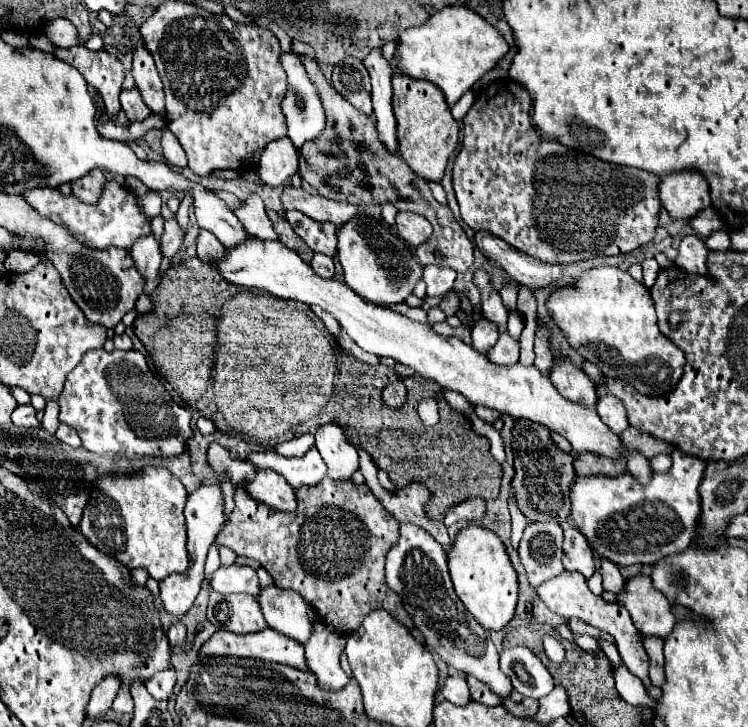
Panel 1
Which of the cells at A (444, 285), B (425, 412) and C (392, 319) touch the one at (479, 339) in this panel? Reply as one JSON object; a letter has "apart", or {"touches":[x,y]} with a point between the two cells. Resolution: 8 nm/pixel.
{"A":"apart","B":"apart","C":{"touches":[477,351]}}

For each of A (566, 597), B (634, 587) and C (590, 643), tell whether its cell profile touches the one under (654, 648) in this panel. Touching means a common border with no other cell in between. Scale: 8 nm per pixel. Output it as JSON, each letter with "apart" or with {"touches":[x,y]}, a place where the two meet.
{"A":{"touches":[648,659]},"B":{"touches":[653,635]},"C":"apart"}

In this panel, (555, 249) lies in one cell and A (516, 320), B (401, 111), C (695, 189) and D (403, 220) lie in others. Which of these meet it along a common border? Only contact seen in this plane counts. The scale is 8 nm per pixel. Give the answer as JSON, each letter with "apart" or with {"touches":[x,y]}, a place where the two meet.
{"A":"apart","B":{"touches":[459,143]},"C":{"touches":[657,192]},"D":"apart"}

